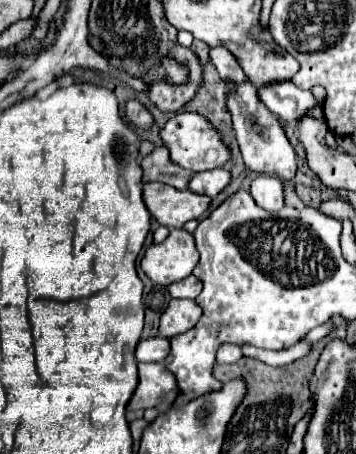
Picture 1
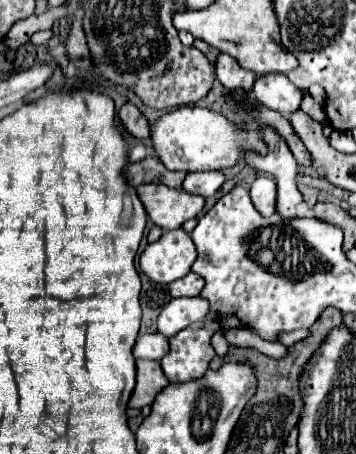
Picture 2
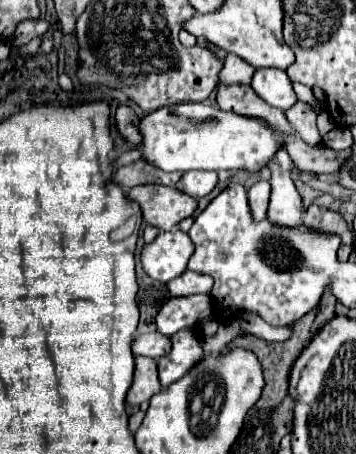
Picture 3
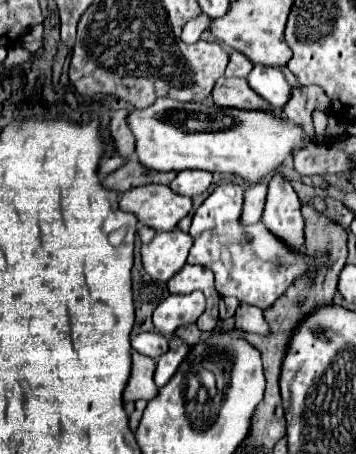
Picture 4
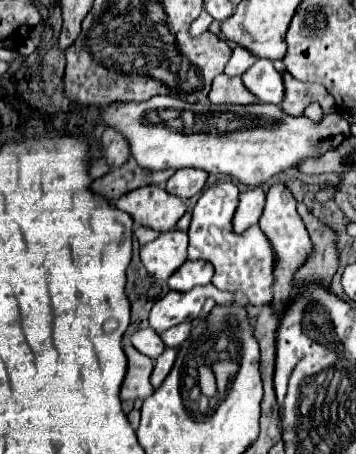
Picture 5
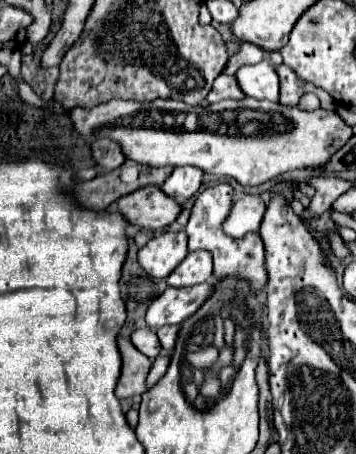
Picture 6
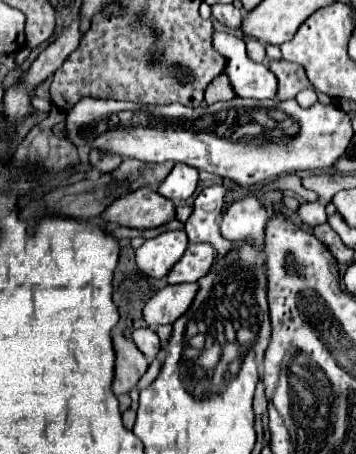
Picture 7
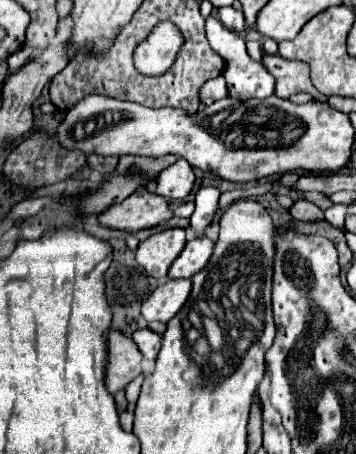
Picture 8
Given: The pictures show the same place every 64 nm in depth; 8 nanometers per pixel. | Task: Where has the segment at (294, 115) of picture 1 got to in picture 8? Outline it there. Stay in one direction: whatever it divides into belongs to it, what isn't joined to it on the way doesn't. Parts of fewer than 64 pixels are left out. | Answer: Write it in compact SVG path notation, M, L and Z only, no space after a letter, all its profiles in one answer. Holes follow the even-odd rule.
M210 16L206 18L206 34L208 34L208 40L210 40L210 46L214 52L218 52L224 60L226 60L226 70L224 70L224 78L226 78L226 84L228 84L228 92L230 92L230 98L236 98L236 100L250 100L250 98L268 98L274 94L274 76L264 68L264 64L260 62L254 62L248 52L246 52L246 44L244 44L244 38L238 36L236 32L224 28L220 24L218 18Z

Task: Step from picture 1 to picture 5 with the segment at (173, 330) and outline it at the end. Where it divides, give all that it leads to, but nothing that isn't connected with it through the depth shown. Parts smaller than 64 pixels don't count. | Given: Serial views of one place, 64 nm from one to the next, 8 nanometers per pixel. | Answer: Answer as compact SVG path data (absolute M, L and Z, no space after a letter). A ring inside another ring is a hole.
M212 284L196 286L188 292L170 290L162 300L158 300L154 304L154 308L150 312L150 326L160 334L176 324L190 322L200 316L200 310L202 310L206 298L214 298L216 304L220 304L220 306L232 306L236 302L234 294L222 292L222 290L214 288Z

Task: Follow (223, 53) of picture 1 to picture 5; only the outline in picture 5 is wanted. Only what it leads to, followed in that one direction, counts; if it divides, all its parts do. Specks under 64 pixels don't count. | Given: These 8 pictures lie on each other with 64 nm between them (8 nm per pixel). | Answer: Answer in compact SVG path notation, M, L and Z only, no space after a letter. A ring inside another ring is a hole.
M236 46L232 50L232 58L230 62L226 64L224 73L228 76L242 76L252 64L256 62L256 58L242 46Z

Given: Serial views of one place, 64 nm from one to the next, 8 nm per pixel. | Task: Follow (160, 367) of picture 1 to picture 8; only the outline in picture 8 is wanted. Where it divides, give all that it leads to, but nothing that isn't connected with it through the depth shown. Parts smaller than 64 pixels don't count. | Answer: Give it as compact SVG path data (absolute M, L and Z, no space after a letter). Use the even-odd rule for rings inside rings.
M108 330L108 368L106 368L106 388L110 394L116 394L126 388L136 376L142 374L142 356L138 346L134 344L132 338L126 338L122 332Z

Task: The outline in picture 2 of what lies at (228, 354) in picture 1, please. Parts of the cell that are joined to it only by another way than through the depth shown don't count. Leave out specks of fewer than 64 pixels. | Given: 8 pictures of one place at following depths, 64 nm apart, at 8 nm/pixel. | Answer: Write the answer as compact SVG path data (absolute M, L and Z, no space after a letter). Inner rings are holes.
M216 332L216 334L212 336L212 346L217 356L224 358L227 355L231 344L221 334Z

